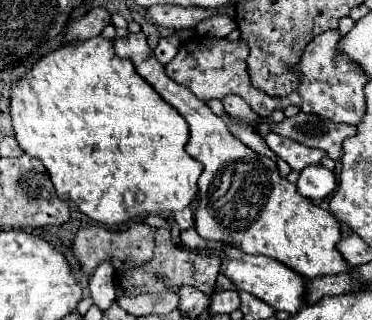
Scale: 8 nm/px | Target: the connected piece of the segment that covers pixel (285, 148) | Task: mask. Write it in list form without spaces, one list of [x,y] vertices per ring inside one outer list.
[[[275,132],[265,134],[265,142],[281,160],[285,160],[291,166],[291,170],[297,170],[297,172],[301,172],[305,166],[319,164],[321,158],[325,156],[325,152],[319,148],[303,146],[303,144],[291,140],[291,138],[283,138]]]

